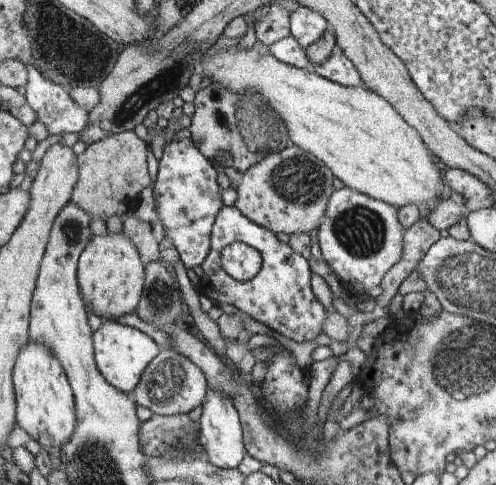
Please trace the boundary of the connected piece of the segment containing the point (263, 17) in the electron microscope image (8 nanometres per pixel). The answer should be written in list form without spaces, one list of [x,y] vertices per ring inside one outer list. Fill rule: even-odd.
[[[269,2],[254,11],[256,35],[258,41],[267,46],[291,35],[290,14],[279,5]]]

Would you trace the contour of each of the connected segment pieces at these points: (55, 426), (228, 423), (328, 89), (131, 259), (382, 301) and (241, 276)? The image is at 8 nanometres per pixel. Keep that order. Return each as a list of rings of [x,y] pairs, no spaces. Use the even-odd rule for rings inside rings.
[[[30,341],[22,348],[13,368],[16,390],[17,424],[42,448],[62,447],[76,428],[76,400],[68,374],[47,345]]]
[[[209,391],[204,401],[200,424],[200,436],[203,441],[203,450],[209,464],[221,469],[238,469],[240,462],[246,454],[245,434],[242,434],[243,426],[240,426],[238,412],[228,393],[221,391]]]
[[[213,47],[210,48],[206,54],[204,54],[201,64],[198,67],[198,71],[202,71],[203,76],[210,76],[212,81],[218,81],[221,84],[228,86],[230,91],[244,91],[246,88],[252,91],[257,91],[270,105],[273,106],[274,111],[277,111],[284,120],[287,132],[289,133],[289,138],[291,144],[298,146],[301,150],[305,152],[310,152],[314,154],[332,173],[335,178],[338,178],[340,182],[344,183],[344,187],[350,188],[351,190],[360,192],[365,196],[370,196],[378,201],[383,201],[389,206],[395,207],[399,210],[405,205],[416,205],[422,206],[428,204],[430,201],[438,199],[445,189],[445,181],[442,181],[442,176],[440,174],[440,168],[438,164],[432,160],[432,152],[426,147],[426,144],[422,141],[422,138],[415,132],[414,128],[411,128],[403,119],[398,112],[382,97],[376,92],[370,91],[365,85],[359,85],[358,87],[346,87],[345,85],[340,85],[339,83],[334,83],[333,81],[324,79],[318,74],[313,72],[311,69],[300,69],[290,64],[282,63],[278,61],[276,57],[272,54],[266,54],[262,56],[256,48],[251,50],[237,50],[237,48],[218,49],[215,50]]]
[[[128,231],[120,233],[94,236],[80,257],[78,264],[78,281],[82,296],[85,297],[87,307],[90,305],[95,314],[104,319],[117,320],[118,317],[134,313],[142,297],[144,266],[141,254],[138,253]]]
[[[426,219],[418,220],[410,229],[405,230],[405,236],[403,237],[402,247],[403,254],[398,260],[397,264],[394,264],[388,273],[383,277],[383,282],[380,284],[382,287],[382,293],[376,300],[376,308],[372,312],[362,312],[362,314],[370,314],[368,318],[371,321],[385,318],[389,316],[389,304],[393,296],[395,296],[402,285],[402,282],[417,268],[417,265],[424,259],[426,252],[438,241],[441,240],[442,234],[438,231],[429,221]]]
[[[235,241],[220,253],[221,268],[236,281],[250,281],[261,271],[261,253],[248,244]]]

